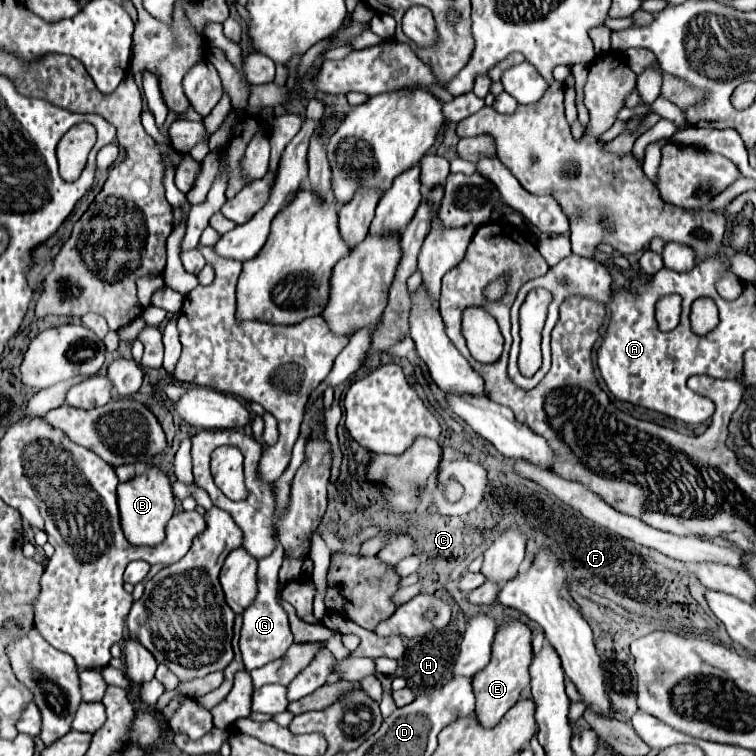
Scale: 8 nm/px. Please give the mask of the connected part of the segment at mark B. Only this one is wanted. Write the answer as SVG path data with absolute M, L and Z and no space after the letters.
M148 464L144 474L134 476L128 482L118 484L118 508L120 508L120 520L122 530L128 538L128 542L136 546L156 546L164 540L164 526L174 514L174 494L168 474L164 474L158 466Z

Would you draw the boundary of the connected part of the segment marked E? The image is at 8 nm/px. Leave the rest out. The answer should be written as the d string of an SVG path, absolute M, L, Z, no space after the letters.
M510 620L502 622L496 634L496 640L492 644L492 658L486 668L482 668L474 676L474 692L476 692L476 716L484 726L496 726L502 716L518 702L520 692L528 686L528 666L532 660L532 630L520 622Z

